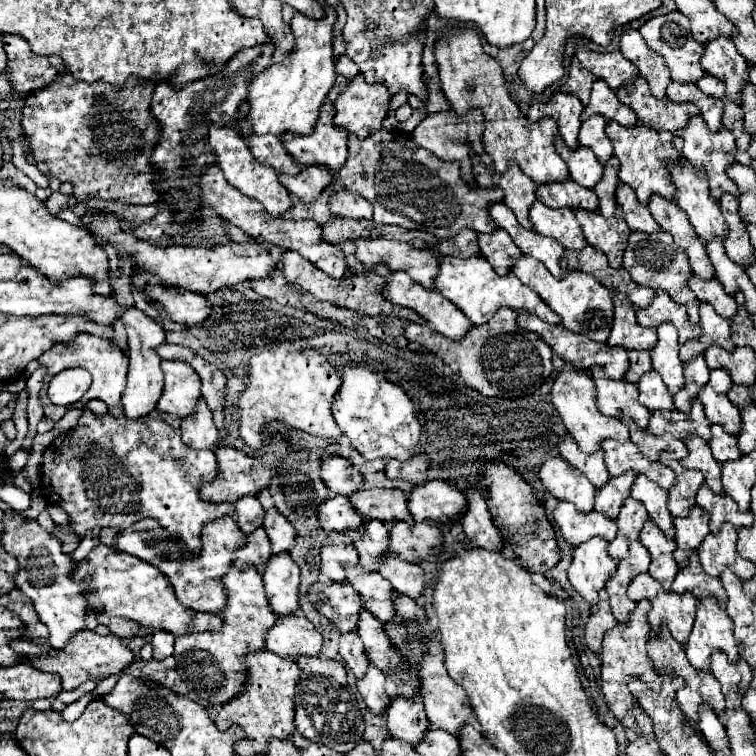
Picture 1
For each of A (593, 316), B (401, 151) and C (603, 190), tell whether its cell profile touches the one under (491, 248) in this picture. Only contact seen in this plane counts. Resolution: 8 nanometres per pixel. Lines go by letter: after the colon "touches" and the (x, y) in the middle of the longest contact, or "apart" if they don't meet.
A: touches (515, 261)
B: touches (488, 233)
C: apart

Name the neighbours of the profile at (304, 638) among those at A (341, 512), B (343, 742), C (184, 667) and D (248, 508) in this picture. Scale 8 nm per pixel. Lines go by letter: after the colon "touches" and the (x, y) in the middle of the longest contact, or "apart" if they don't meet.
A: apart
B: touches (307, 656)
C: touches (267, 631)
D: apart

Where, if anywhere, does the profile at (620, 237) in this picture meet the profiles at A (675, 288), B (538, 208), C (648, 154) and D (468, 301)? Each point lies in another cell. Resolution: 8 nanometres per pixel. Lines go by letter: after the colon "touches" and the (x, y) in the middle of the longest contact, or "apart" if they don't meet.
A: touches (625, 248)
B: touches (581, 227)
C: apart
D: apart

